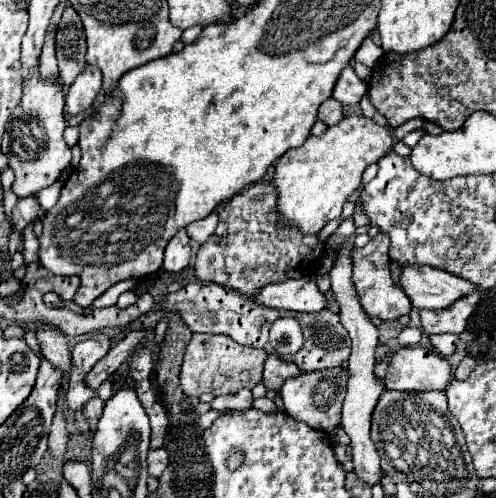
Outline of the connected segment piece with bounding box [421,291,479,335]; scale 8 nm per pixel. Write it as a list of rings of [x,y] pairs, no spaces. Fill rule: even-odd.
[[[479,291],[457,299],[453,305],[449,305],[447,309],[441,309],[441,311],[423,309],[421,311],[423,331],[427,331],[429,335],[431,333],[461,333],[467,325],[469,315],[473,313],[477,301],[479,301]]]

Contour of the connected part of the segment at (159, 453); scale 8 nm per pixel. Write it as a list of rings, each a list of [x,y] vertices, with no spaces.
[[[163,447],[159,449],[149,449],[149,455],[147,455],[147,469],[149,469],[149,475],[157,477],[163,473],[163,469],[167,467],[167,451]]]

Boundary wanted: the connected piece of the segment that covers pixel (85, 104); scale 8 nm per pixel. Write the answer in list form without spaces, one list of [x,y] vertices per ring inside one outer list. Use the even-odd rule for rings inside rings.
[[[85,67],[85,71],[67,89],[67,113],[79,115],[93,107],[101,91],[101,71],[97,67]]]

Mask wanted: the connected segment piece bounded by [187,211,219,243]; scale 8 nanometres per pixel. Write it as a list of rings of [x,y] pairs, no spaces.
[[[213,211],[211,215],[207,215],[207,217],[199,219],[199,221],[193,221],[191,225],[187,225],[189,237],[191,237],[193,241],[197,241],[197,243],[205,243],[205,241],[213,235],[213,231],[215,231],[215,227],[217,227],[217,221],[219,221],[217,217],[219,217],[217,211]]]

